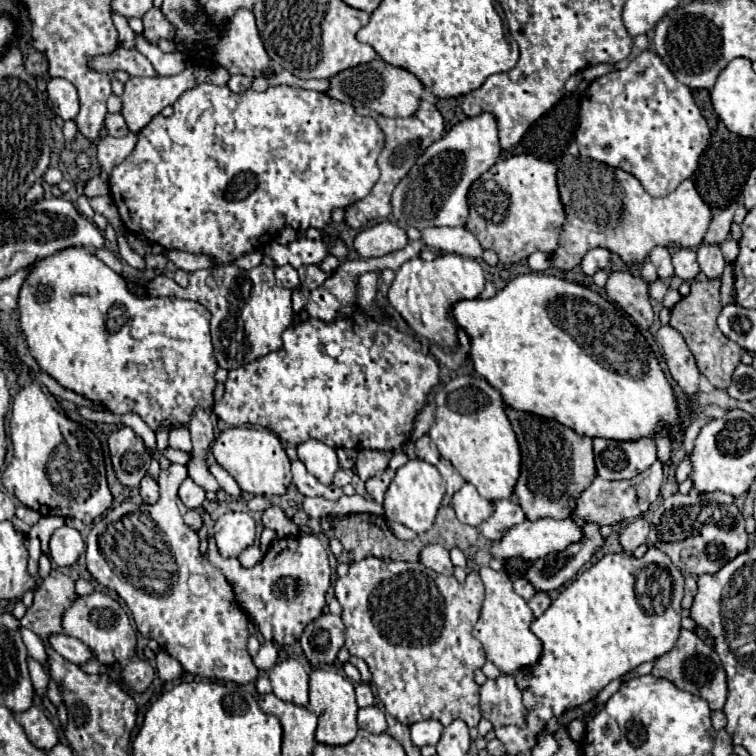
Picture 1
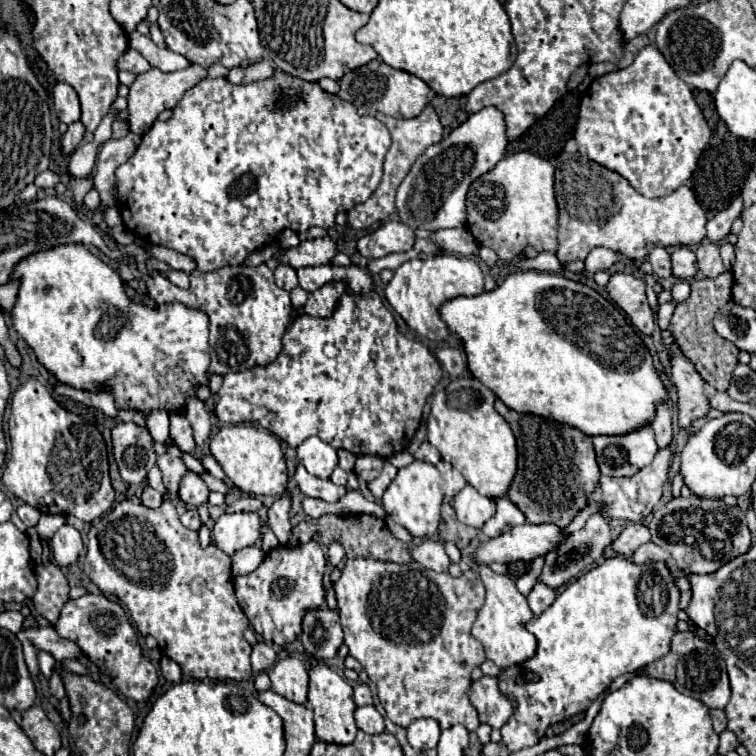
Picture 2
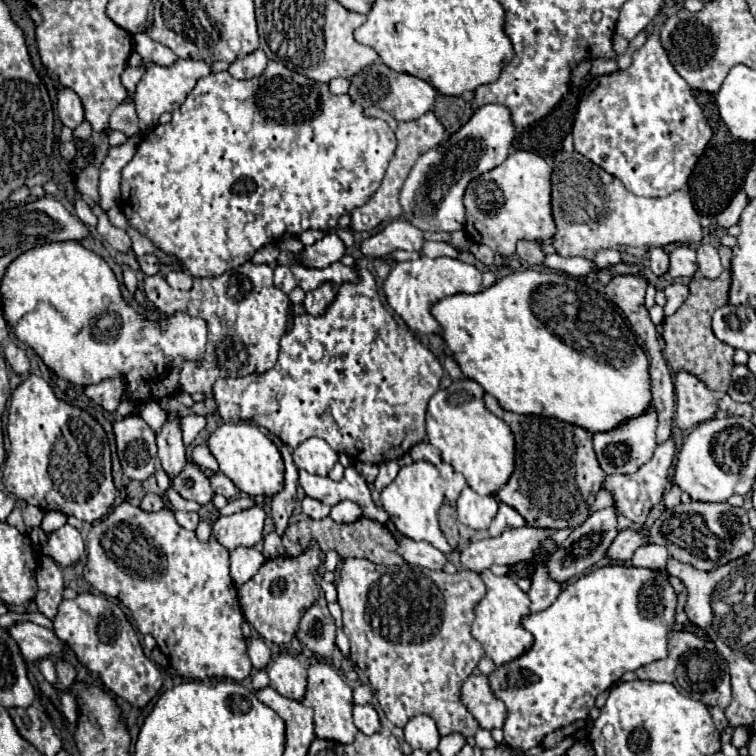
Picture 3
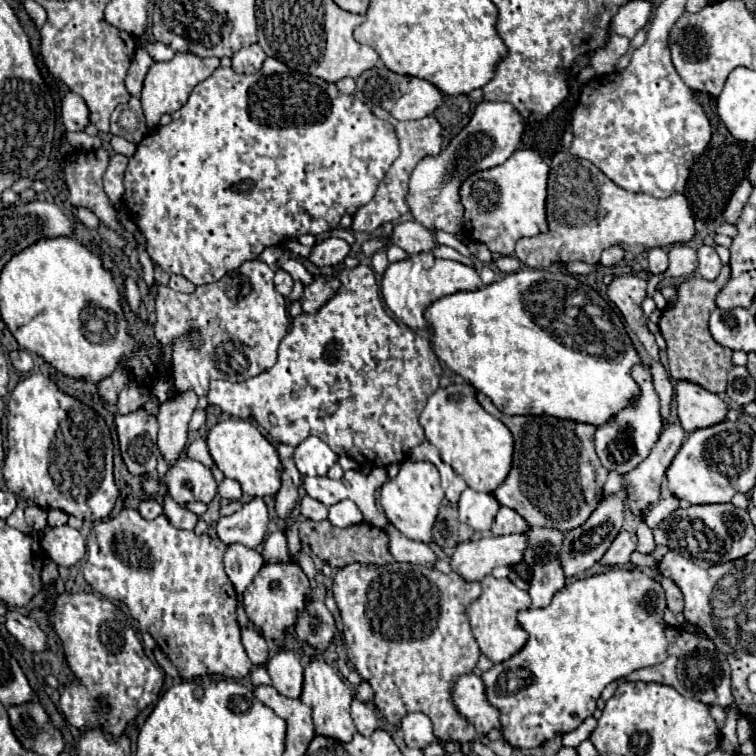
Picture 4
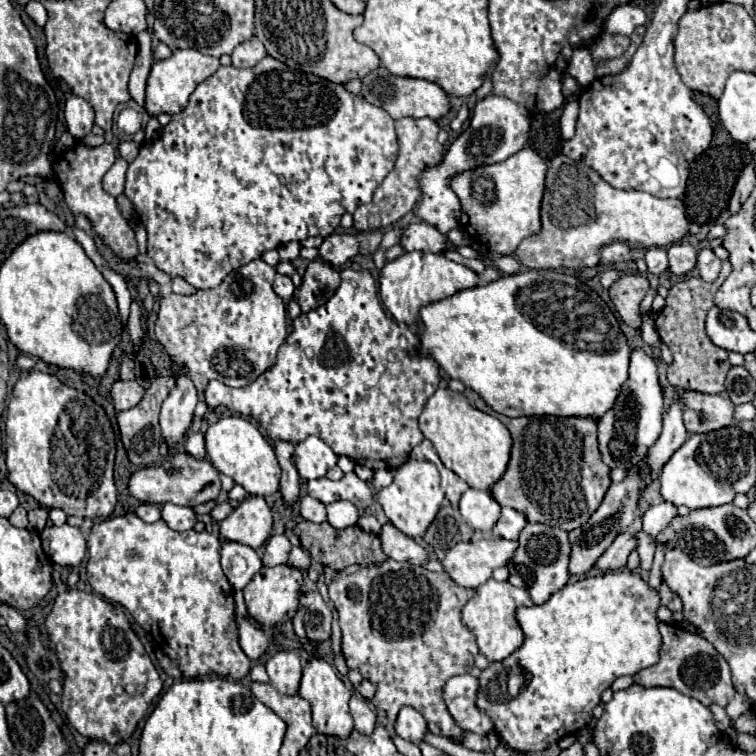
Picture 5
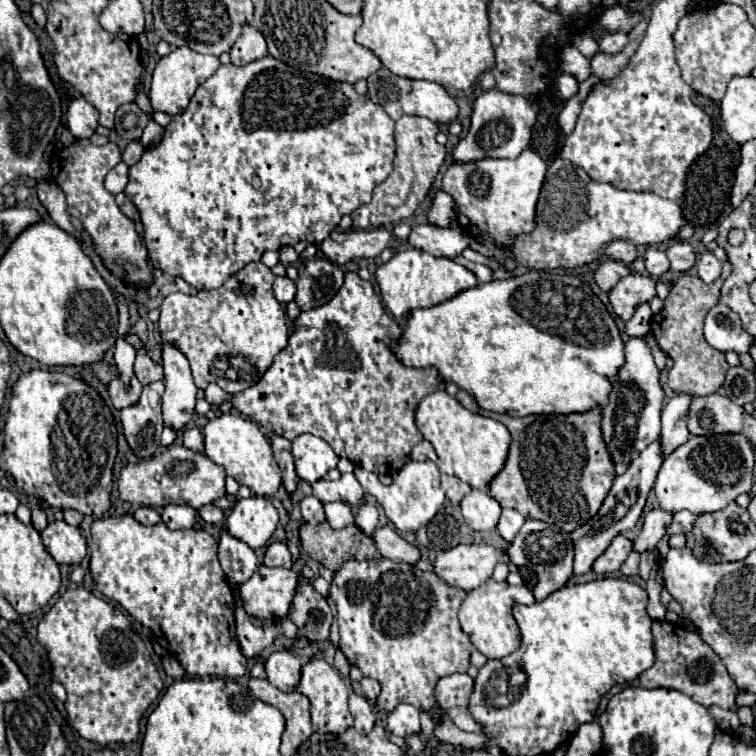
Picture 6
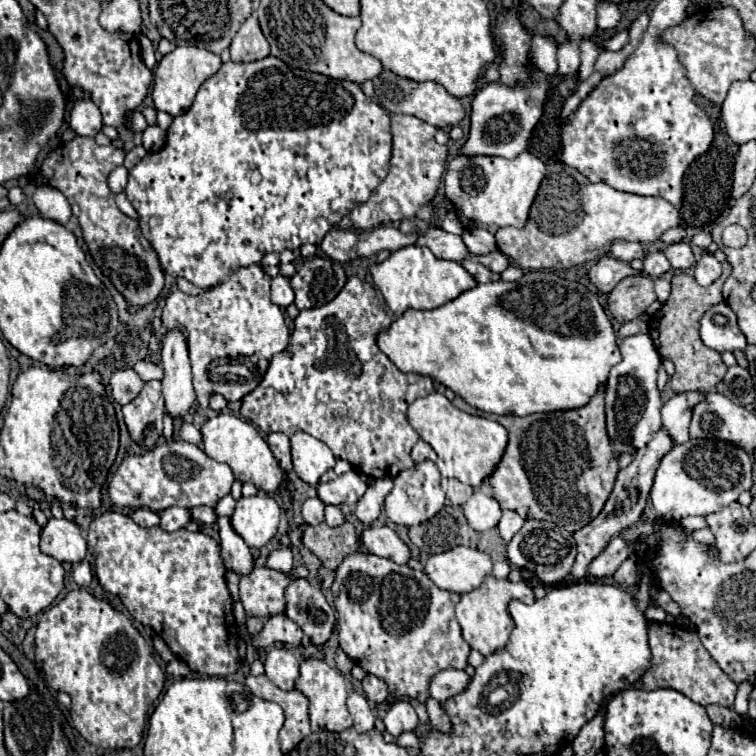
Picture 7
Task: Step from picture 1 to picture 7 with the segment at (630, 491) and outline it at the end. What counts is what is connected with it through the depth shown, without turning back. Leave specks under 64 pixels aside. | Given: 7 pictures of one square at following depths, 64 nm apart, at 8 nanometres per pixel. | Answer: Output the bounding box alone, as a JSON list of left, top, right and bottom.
[662,392,706,444]

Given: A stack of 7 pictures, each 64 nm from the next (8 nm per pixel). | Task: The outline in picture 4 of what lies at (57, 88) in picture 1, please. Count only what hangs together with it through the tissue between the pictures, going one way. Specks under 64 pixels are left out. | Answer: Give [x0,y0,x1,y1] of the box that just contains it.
[62,92,90,132]

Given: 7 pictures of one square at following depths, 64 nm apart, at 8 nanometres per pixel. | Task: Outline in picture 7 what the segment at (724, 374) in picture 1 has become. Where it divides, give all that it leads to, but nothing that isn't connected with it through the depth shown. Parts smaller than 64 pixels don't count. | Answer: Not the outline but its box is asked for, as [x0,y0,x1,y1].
[650,264,730,392]

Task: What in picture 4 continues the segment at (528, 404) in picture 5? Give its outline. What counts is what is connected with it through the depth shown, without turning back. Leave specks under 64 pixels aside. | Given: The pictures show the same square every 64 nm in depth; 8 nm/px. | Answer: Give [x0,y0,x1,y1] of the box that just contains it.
[424,270,640,426]

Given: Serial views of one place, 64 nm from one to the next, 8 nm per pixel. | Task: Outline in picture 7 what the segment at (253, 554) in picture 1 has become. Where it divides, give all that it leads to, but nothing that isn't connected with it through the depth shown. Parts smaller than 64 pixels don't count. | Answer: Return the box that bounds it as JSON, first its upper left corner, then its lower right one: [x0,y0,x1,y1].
[216,516,254,576]

